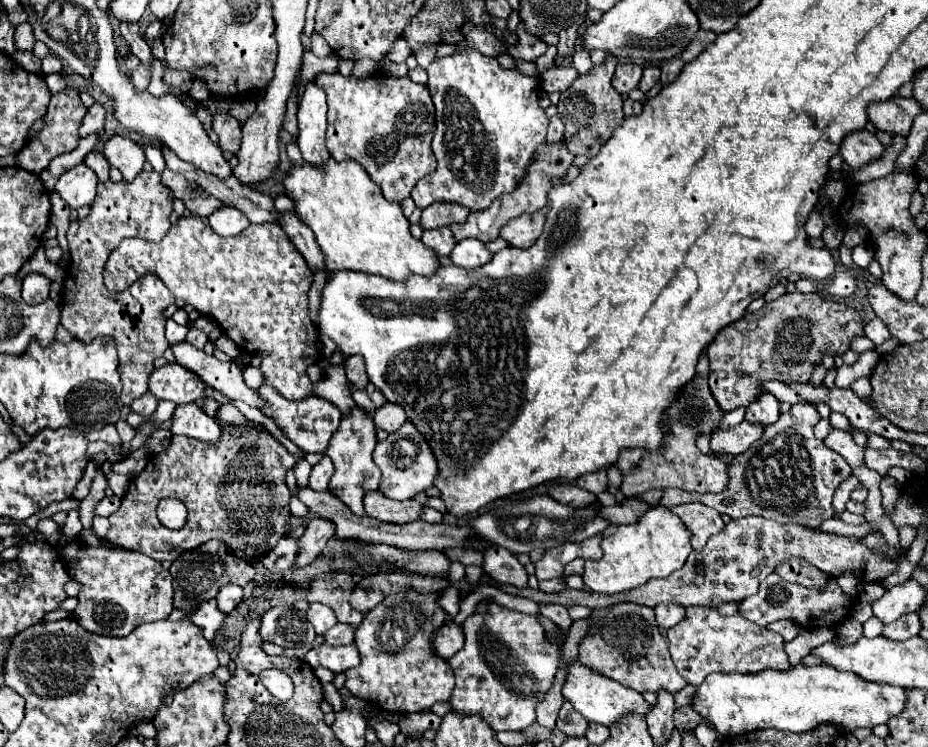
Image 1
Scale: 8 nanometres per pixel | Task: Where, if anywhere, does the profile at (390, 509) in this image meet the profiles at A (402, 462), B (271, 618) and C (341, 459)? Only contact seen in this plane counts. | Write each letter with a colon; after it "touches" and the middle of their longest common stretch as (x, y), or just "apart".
A: touches (393, 499)
B: apart
C: touches (363, 499)

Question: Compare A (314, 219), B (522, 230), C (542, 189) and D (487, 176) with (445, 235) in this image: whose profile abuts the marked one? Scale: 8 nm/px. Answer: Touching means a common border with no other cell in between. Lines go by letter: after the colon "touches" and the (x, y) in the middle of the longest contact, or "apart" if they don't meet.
A: touches (430, 247)
B: apart
C: touches (452, 234)
D: apart

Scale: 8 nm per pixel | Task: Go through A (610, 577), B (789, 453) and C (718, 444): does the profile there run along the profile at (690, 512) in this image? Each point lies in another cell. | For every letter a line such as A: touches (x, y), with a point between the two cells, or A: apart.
A: touches (685, 526)
B: touches (702, 503)
C: apart

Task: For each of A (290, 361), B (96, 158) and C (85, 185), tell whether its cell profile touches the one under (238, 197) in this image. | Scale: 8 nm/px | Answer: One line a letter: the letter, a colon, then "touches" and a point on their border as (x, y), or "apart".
A: touches (264, 223)
B: apart
C: apart

